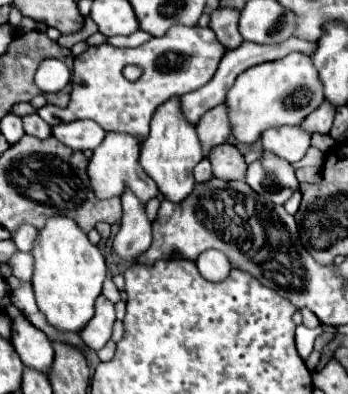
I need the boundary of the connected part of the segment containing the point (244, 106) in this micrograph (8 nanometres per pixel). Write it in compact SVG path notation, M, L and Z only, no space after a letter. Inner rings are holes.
M290 53L280 61L272 63L262 63L246 69L244 73L238 75L236 83L226 95L224 105L228 107L228 119L230 119L230 133L238 143L252 145L266 129L272 127L296 127L300 125L314 109L320 107L324 101L322 85L318 81L318 71L312 65L312 59L302 55L302 53ZM304 89L308 93L308 105L306 107L286 107L286 97L292 93Z

